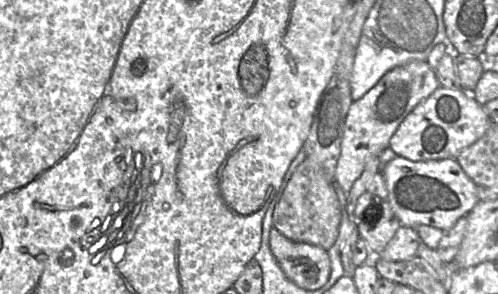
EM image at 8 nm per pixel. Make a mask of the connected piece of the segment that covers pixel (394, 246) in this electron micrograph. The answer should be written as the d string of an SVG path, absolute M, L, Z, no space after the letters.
M400 225L392 239L387 243L383 251L378 255L372 255L373 258L379 257L387 261L406 261L417 256L418 247L420 244L420 237L414 228L404 227Z

